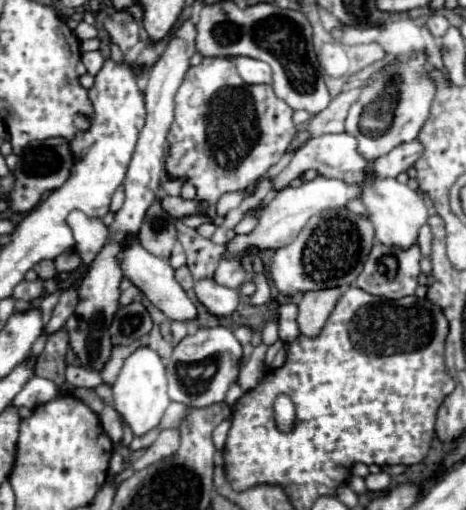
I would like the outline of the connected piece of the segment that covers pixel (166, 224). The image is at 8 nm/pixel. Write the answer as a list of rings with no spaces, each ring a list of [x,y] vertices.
[[[157,198],[145,214],[143,226],[139,230],[139,244],[153,256],[169,258],[175,240],[177,240],[175,220],[163,210],[161,200]]]

